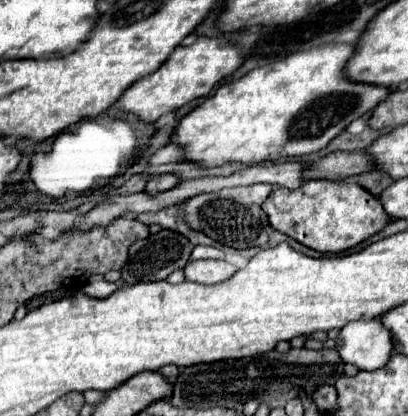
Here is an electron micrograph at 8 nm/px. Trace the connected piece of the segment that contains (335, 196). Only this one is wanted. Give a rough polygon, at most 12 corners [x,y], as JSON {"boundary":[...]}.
{"boundary":[[306,180],[262,204],[274,230],[348,250],[390,220],[362,186]]}

